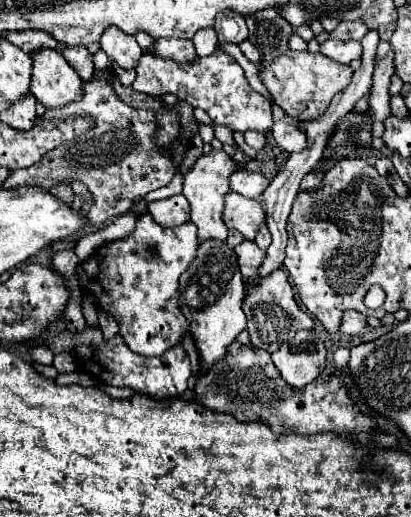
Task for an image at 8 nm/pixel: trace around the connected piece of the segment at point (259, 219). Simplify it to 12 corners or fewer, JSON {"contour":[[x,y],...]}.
{"contour":[[234,191],[224,197],[228,229],[254,239],[266,223],[262,205]]}

